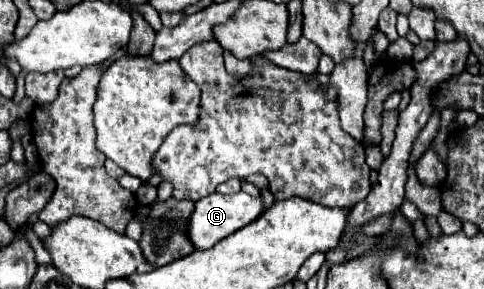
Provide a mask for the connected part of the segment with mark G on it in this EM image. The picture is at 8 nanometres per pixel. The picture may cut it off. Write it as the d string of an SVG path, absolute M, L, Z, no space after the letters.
M238 191L234 195L220 195L220 193L206 195L204 199L196 201L196 209L190 217L188 237L196 249L210 249L220 239L232 235L234 231L238 231L238 229L246 227L248 223L252 223L254 219L258 219L262 215L262 211L264 211L262 197L252 197L244 191Z

